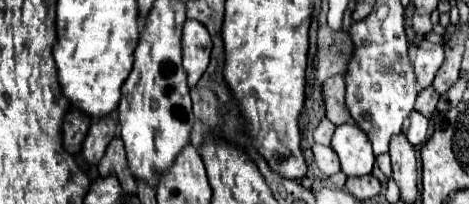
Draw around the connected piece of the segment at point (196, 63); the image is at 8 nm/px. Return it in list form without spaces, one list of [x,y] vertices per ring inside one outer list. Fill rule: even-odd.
[[[186,21],[182,31],[182,57],[184,57],[184,71],[188,75],[188,87],[194,87],[208,67],[212,51],[212,41],[206,27],[198,21]]]

